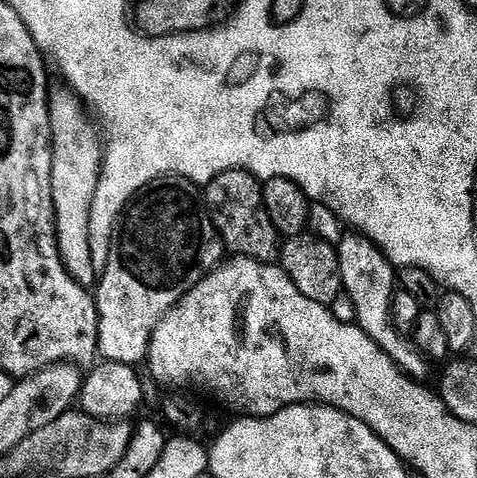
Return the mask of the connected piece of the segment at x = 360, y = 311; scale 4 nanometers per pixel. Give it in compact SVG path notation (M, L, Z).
M361 232L350 235L336 246L340 260L340 276L345 294L351 298L356 310L356 324L378 345L387 356L406 374L415 380L425 379L428 359L414 346L407 335L394 327L390 316L390 305L396 289L396 267L382 255L382 250L371 238Z

